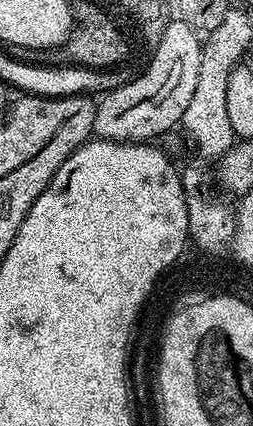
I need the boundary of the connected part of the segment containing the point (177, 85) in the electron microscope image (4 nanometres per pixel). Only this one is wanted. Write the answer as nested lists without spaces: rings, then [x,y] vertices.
[[[169,20],[160,45],[147,58],[148,66],[136,78],[125,80],[117,89],[109,89],[96,101],[93,134],[101,141],[116,141],[119,145],[152,143],[163,133],[179,126],[186,115],[186,107],[198,84],[198,63],[202,63],[201,34],[185,21]]]

